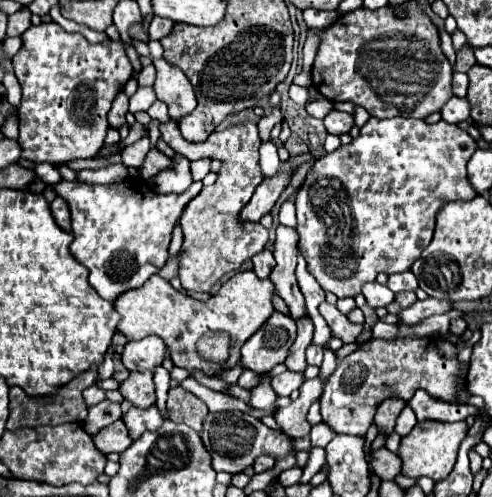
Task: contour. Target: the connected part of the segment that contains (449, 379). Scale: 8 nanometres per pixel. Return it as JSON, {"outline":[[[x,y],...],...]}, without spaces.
{"outline":[[[372,338],[356,352],[340,360],[332,376],[326,380],[324,392],[320,396],[322,422],[326,422],[336,434],[364,436],[374,422],[376,408],[384,400],[400,398],[408,402],[420,388],[440,402],[466,404],[470,392],[458,386],[460,372],[460,360],[456,356],[442,356],[436,338]]]}

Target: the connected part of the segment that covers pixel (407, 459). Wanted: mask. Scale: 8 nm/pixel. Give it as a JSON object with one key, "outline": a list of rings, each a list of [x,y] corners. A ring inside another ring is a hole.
{"outline":[[[426,420],[422,424],[416,424],[408,436],[402,438],[398,456],[402,460],[402,474],[410,478],[420,478],[428,476],[432,480],[444,480],[454,464],[456,464],[456,454],[462,438],[466,436],[466,422],[460,424],[442,424],[442,422],[432,422]]]}

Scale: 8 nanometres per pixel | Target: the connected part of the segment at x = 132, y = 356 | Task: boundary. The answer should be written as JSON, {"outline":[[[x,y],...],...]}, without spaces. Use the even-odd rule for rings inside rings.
{"outline":[[[146,336],[142,340],[126,342],[122,352],[122,364],[132,370],[154,370],[166,358],[164,342],[158,336]]]}

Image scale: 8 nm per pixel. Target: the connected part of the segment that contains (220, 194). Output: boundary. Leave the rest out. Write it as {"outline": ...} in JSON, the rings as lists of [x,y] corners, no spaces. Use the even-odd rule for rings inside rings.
{"outline":[[[168,120],[160,124],[160,136],[174,152],[190,160],[216,158],[222,162],[218,180],[212,186],[202,188],[202,192],[184,208],[180,216],[184,244],[180,252],[178,276],[182,280],[182,288],[208,292],[224,274],[238,270],[246,260],[262,252],[268,242],[268,230],[260,222],[240,222],[242,208],[250,202],[256,186],[264,178],[258,158],[258,148],[262,142],[258,136],[258,126],[256,122],[240,122],[222,132],[212,132],[208,140],[194,144],[180,136],[174,120]]]}

